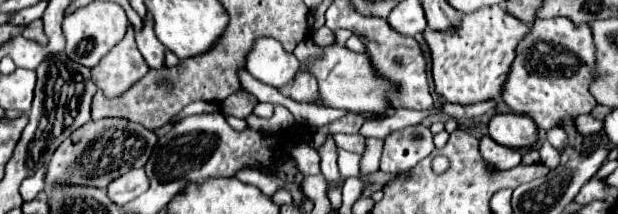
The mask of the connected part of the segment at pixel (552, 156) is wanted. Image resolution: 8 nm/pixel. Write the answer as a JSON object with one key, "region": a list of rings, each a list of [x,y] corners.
{"region":[[[549,142],[541,146],[541,162],[547,164],[549,168],[555,168],[559,164],[559,152]]]}

